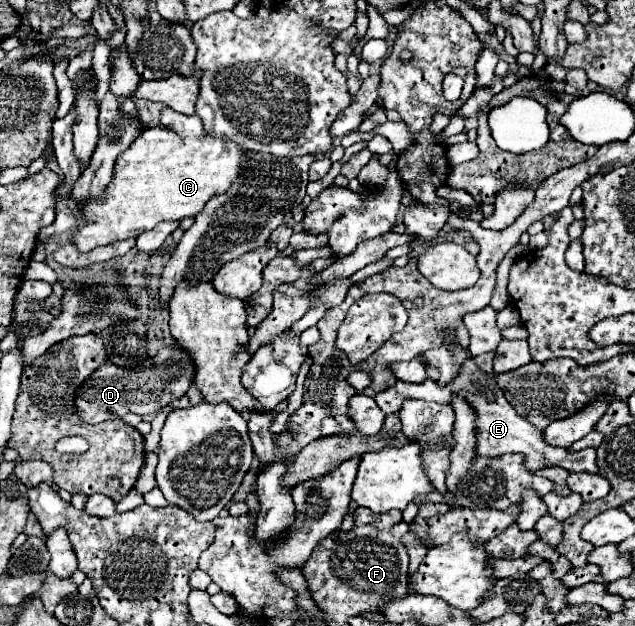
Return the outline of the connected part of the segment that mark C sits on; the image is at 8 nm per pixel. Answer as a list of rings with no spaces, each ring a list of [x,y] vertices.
[[[164,126],[146,128],[132,142],[132,146],[118,156],[112,182],[108,184],[104,196],[84,206],[86,220],[72,236],[72,242],[80,252],[88,252],[100,244],[110,244],[124,238],[136,238],[142,232],[152,230],[158,222],[172,222],[172,220],[180,222],[186,216],[200,214],[210,198],[224,194],[232,186],[232,182],[240,176],[242,156],[244,150],[236,142],[226,142],[210,134],[204,134],[202,138],[180,138],[172,128],[164,128]]]

